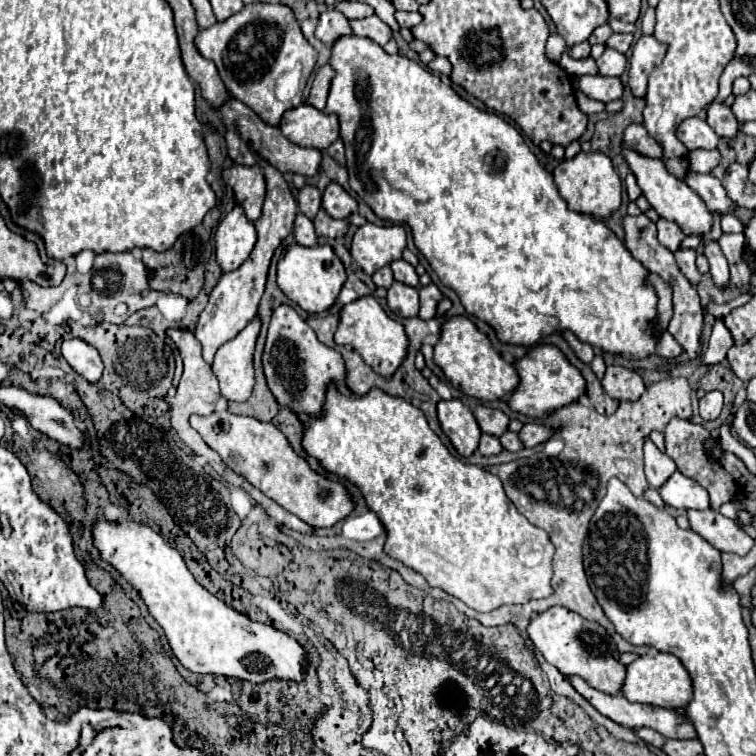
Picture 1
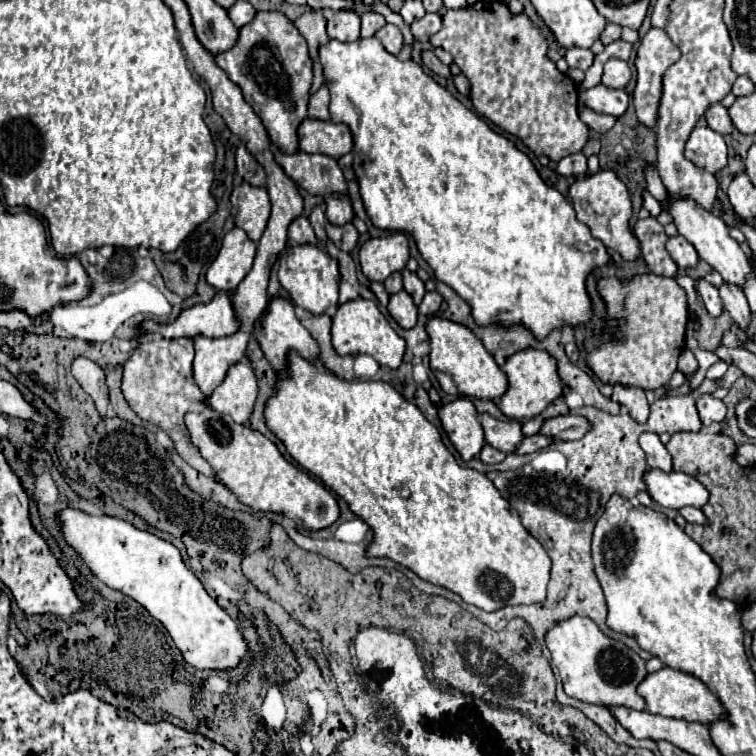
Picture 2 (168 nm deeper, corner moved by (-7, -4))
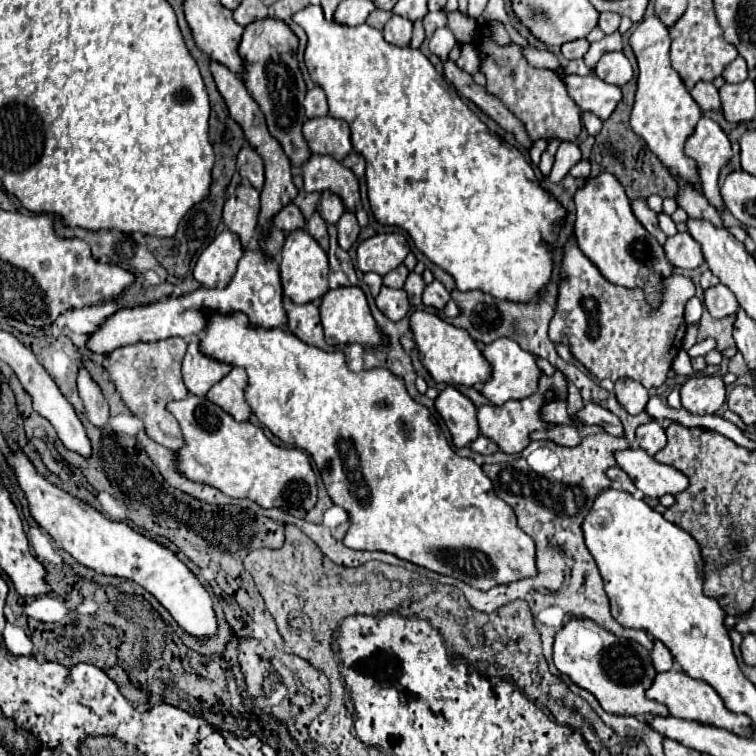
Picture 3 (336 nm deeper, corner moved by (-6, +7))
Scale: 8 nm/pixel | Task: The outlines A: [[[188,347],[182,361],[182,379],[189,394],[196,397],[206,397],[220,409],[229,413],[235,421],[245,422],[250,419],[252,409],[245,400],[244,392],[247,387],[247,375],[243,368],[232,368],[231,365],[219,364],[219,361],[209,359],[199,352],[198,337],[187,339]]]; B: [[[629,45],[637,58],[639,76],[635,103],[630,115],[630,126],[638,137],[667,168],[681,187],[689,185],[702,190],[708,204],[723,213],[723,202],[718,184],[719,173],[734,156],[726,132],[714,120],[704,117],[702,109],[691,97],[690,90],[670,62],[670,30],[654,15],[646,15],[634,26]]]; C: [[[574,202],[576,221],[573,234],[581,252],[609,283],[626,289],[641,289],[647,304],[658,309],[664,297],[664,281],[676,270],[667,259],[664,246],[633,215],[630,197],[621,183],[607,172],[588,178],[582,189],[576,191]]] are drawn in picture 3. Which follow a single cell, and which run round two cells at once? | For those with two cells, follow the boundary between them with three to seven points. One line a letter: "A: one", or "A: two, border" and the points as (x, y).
A: two, border (231, 367), (206, 393), (206, 396)
B: two, border (702, 115), (696, 122), (683, 147), (684, 152), (696, 163), (702, 189)
C: one

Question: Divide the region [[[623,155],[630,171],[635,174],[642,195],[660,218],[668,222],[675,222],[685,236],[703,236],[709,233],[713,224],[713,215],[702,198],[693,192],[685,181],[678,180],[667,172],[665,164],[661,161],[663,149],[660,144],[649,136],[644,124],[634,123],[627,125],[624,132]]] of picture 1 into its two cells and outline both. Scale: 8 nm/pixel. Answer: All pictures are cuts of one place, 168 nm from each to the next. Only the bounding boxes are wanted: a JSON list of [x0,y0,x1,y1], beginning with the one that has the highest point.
[[624,123,663,159],[623,147,713,236]]

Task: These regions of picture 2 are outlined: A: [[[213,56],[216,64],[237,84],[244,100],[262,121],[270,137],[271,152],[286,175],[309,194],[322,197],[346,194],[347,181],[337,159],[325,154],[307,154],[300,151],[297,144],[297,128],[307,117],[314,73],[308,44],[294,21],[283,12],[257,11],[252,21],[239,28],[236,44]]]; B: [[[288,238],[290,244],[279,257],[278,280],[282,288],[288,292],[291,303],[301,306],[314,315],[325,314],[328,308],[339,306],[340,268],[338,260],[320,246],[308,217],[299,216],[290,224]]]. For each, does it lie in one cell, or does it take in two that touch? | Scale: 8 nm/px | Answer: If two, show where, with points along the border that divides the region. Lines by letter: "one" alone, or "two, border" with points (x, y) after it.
A: two, border (271, 143), (288, 153), (298, 150)
B: two, border (290, 244), (304, 243), (318, 244)

